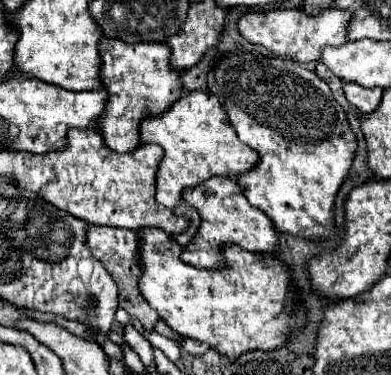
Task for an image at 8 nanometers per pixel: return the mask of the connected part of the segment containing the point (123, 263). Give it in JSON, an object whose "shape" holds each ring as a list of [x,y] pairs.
{"shape":[[[90,226],[88,228],[88,246],[94,254],[96,260],[102,262],[102,266],[108,270],[108,274],[114,278],[114,282],[118,284],[118,302],[120,302],[120,308],[124,308],[130,316],[136,316],[146,330],[152,330],[156,320],[158,320],[158,314],[148,306],[148,302],[144,300],[144,296],[140,294],[138,290],[138,264],[136,264],[136,252],[138,252],[138,238],[136,238],[136,232],[132,230],[124,230],[124,228],[108,228],[108,226]]]}

